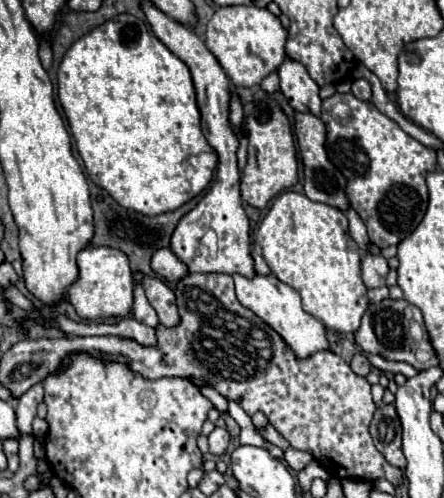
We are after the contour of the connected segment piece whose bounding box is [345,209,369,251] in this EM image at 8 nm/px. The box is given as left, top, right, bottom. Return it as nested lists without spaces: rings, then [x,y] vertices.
[[[349,209],[345,215],[349,219],[349,233],[351,233],[351,237],[355,239],[355,243],[359,245],[361,251],[367,251],[369,249],[369,237],[367,237],[367,229],[365,229],[363,221],[359,219],[359,215],[353,209]]]

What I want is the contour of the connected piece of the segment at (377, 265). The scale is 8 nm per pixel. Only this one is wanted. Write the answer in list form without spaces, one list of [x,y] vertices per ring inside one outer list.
[[[371,253],[363,255],[361,259],[361,277],[363,283],[369,289],[371,287],[383,287],[387,273],[389,273],[389,265],[387,265],[387,259],[383,255],[371,255]]]

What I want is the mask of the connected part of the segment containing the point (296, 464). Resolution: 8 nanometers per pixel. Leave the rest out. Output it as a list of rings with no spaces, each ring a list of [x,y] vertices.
[[[287,449],[287,453],[285,453],[285,459],[287,459],[287,465],[291,467],[291,469],[295,469],[295,471],[301,471],[301,469],[305,469],[311,461],[313,461],[313,457],[307,453],[307,451],[299,451],[299,449]]]

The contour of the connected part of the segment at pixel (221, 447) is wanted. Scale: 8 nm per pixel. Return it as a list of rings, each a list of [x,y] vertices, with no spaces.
[[[215,429],[211,435],[209,435],[209,451],[213,455],[223,455],[229,447],[229,431],[227,429]]]

